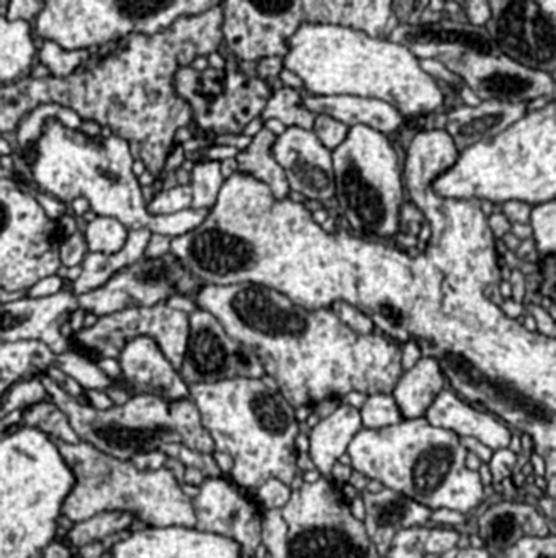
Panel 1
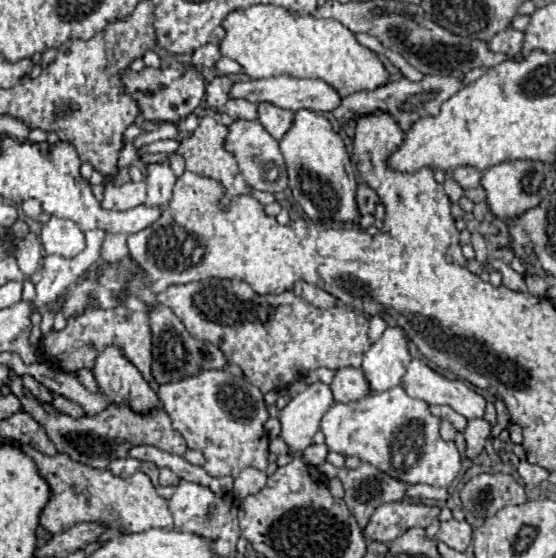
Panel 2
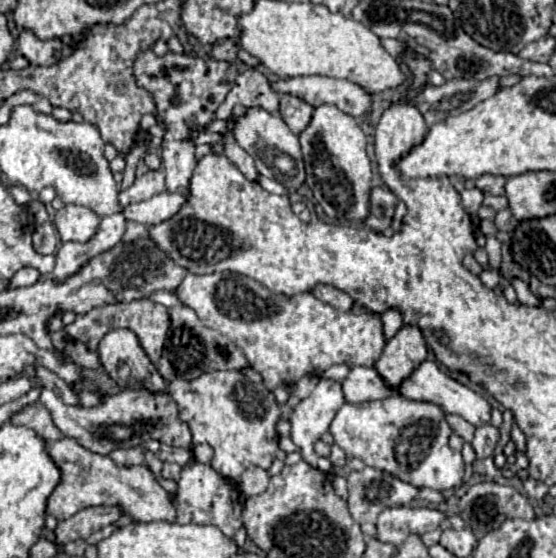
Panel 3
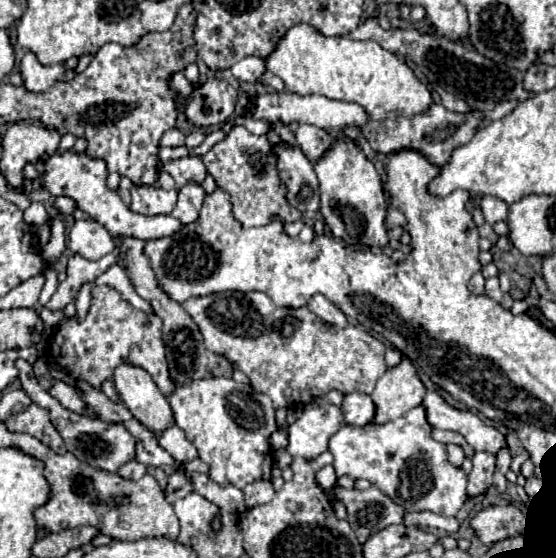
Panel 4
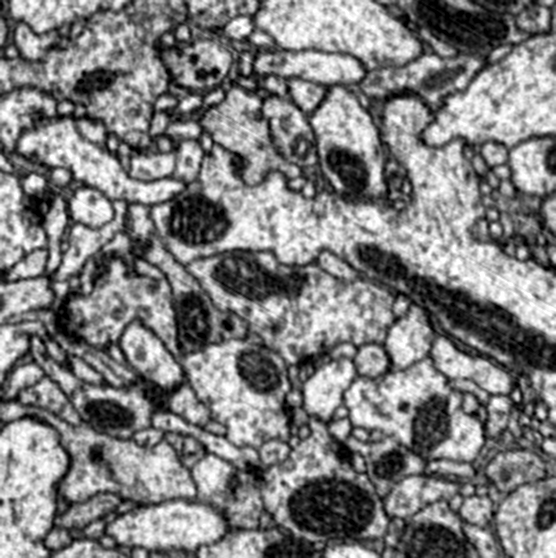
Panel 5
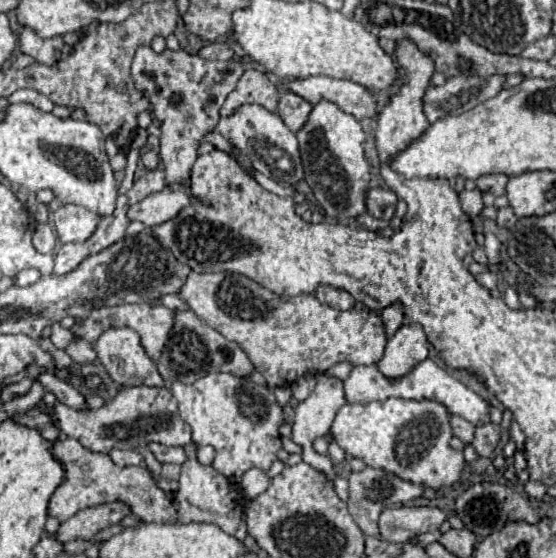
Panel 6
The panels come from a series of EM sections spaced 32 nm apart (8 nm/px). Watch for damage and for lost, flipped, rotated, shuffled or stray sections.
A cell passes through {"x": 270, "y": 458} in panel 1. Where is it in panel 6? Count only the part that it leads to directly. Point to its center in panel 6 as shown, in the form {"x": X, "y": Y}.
{"x": 241, "y": 420}

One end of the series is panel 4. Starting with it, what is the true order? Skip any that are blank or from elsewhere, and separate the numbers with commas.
4, 5, 2, 1, 3, 6

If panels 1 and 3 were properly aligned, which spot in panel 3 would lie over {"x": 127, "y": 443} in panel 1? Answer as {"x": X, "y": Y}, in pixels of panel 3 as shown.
{"x": 108, "y": 439}

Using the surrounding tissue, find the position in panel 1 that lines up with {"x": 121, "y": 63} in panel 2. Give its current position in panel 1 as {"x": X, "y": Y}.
{"x": 185, "y": 63}

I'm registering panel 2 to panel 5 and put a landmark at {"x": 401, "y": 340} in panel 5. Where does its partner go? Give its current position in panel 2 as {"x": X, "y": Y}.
{"x": 377, "y": 366}

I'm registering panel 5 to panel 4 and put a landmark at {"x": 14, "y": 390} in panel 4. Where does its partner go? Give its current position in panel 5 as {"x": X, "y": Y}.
{"x": 25, "y": 363}

